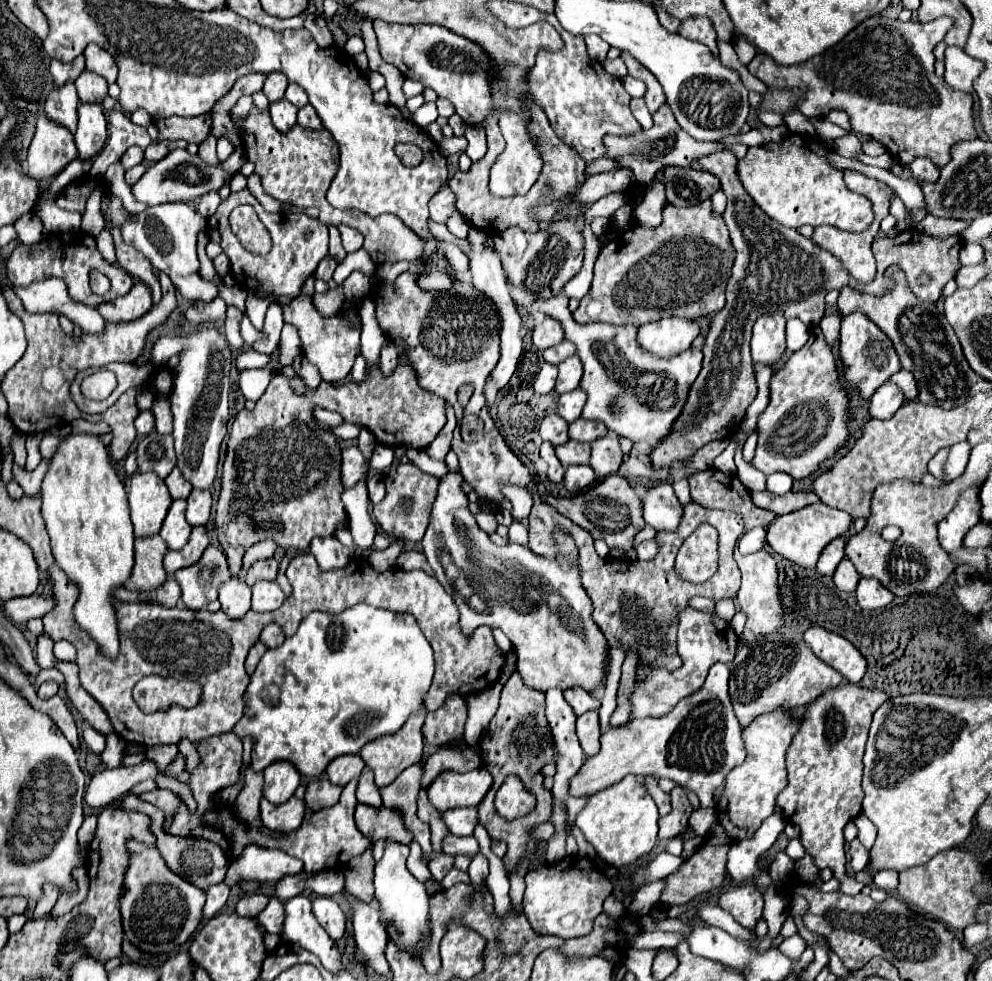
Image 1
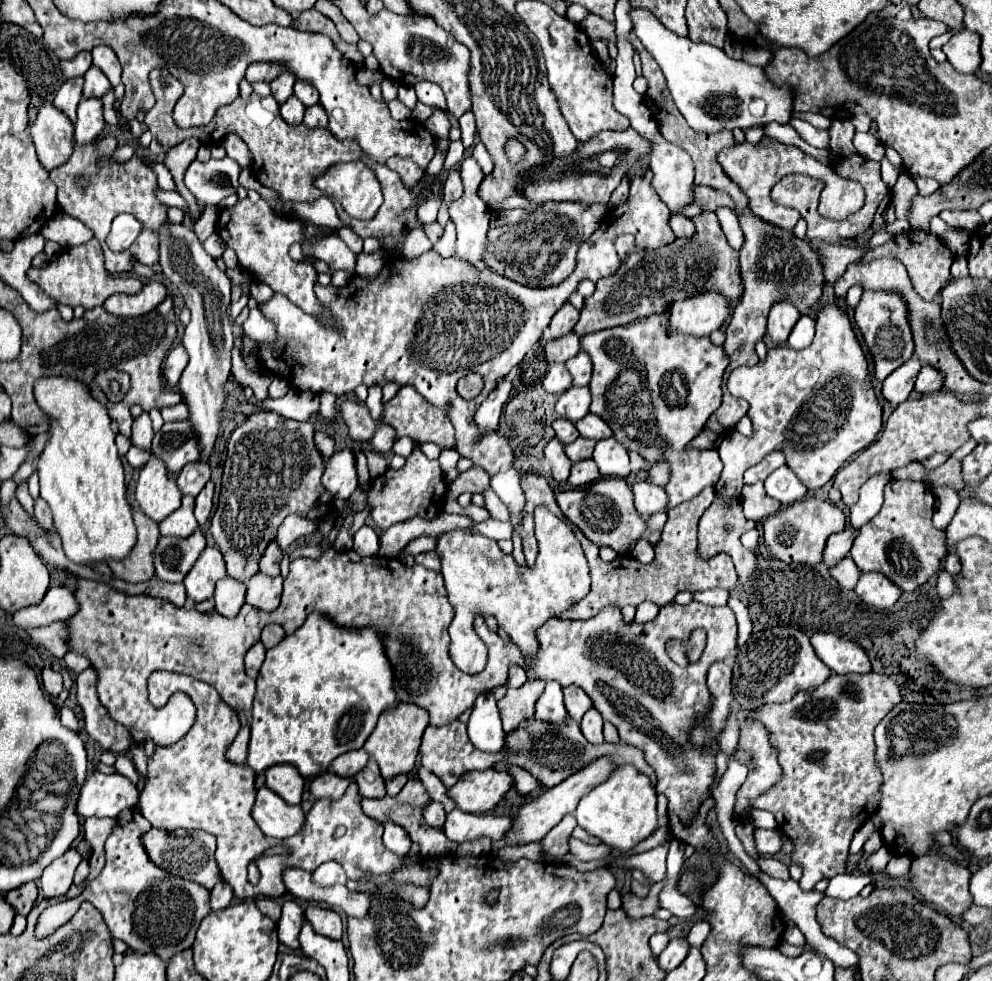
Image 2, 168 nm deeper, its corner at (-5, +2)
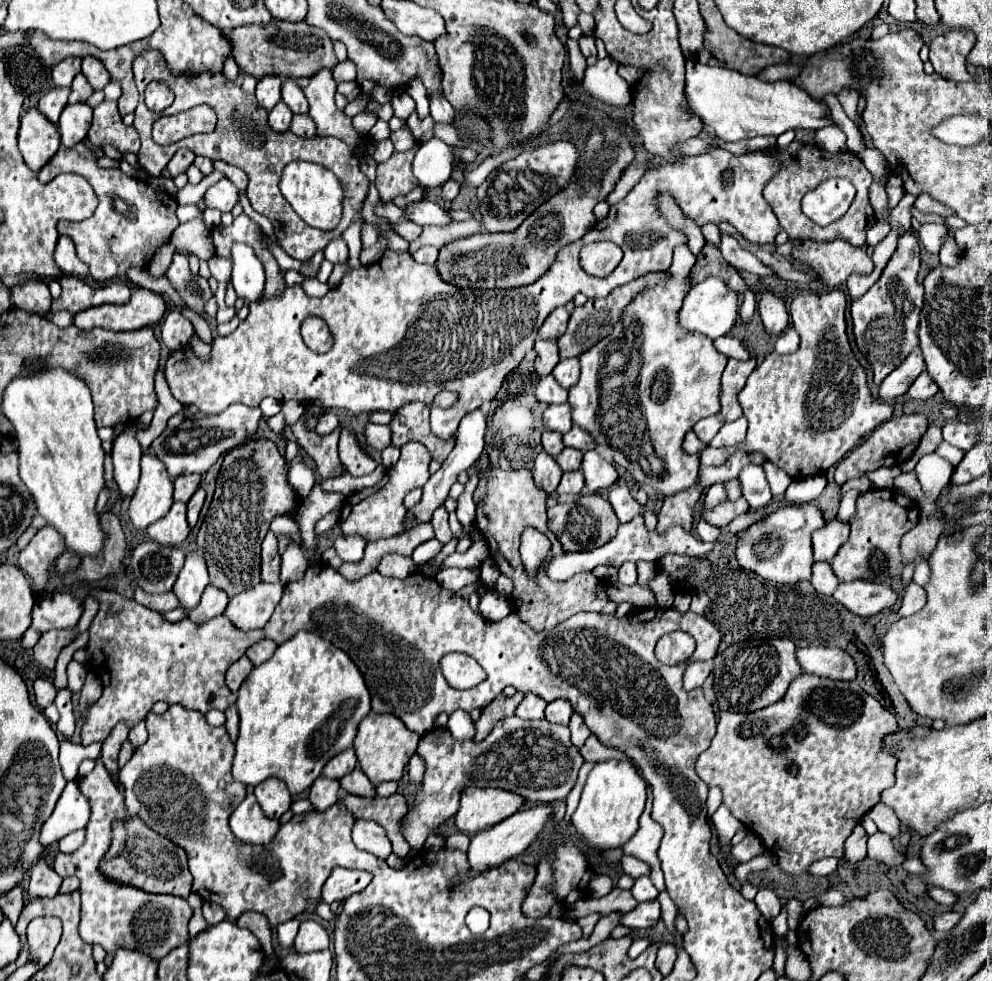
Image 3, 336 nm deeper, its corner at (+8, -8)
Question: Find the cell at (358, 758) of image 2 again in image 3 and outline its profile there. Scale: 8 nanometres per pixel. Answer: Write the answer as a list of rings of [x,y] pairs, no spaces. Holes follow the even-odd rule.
[[[349,749],[349,751],[343,751],[341,755],[335,755],[335,757],[325,765],[323,777],[327,777],[327,779],[341,779],[341,777],[349,775],[355,767],[357,767],[355,751]]]

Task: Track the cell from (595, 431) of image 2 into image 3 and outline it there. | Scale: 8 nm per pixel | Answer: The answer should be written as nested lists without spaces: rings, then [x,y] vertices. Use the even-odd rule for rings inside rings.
[[[573,425],[571,431],[563,435],[563,445],[579,449],[579,451],[589,451],[589,449],[595,449],[595,439],[579,425]]]

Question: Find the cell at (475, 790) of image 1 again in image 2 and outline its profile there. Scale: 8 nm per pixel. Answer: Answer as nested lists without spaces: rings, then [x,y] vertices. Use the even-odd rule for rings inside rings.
[[[486,769],[486,771],[472,771],[460,777],[458,785],[448,789],[448,795],[454,799],[456,807],[474,813],[484,815],[502,801],[502,797],[514,787],[514,777],[508,771],[498,769]]]

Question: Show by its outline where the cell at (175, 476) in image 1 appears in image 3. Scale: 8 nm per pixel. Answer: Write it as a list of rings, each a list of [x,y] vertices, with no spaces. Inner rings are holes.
[[[179,475],[173,481],[173,501],[187,503],[195,493],[195,489],[199,487],[199,481],[201,481],[201,475]]]

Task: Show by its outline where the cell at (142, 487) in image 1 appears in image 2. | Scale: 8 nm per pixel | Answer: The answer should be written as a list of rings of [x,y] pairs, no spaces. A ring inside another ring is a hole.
[[[150,457],[140,471],[136,485],[136,501],[146,517],[160,523],[174,513],[180,505],[182,493],[176,485],[176,475],[166,469],[166,463],[158,457]]]

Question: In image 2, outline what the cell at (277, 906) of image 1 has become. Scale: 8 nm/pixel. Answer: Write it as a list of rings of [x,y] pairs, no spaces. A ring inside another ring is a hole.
[[[284,901],[282,917],[278,921],[278,937],[280,943],[288,945],[290,949],[298,949],[298,933],[302,929],[304,909],[296,901]]]

